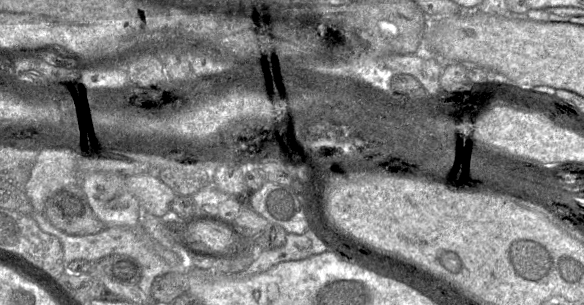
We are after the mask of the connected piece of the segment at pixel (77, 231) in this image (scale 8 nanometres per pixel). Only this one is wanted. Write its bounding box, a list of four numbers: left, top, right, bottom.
[43,182,106,235]

